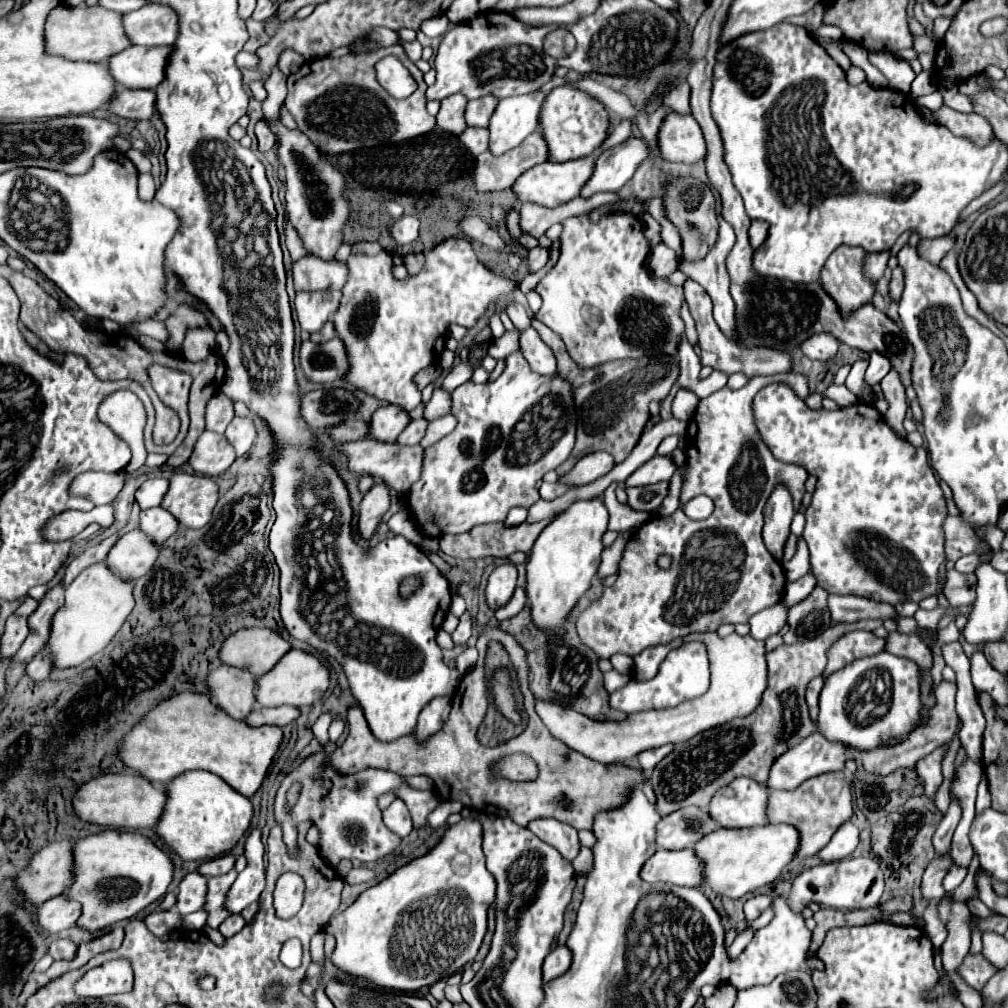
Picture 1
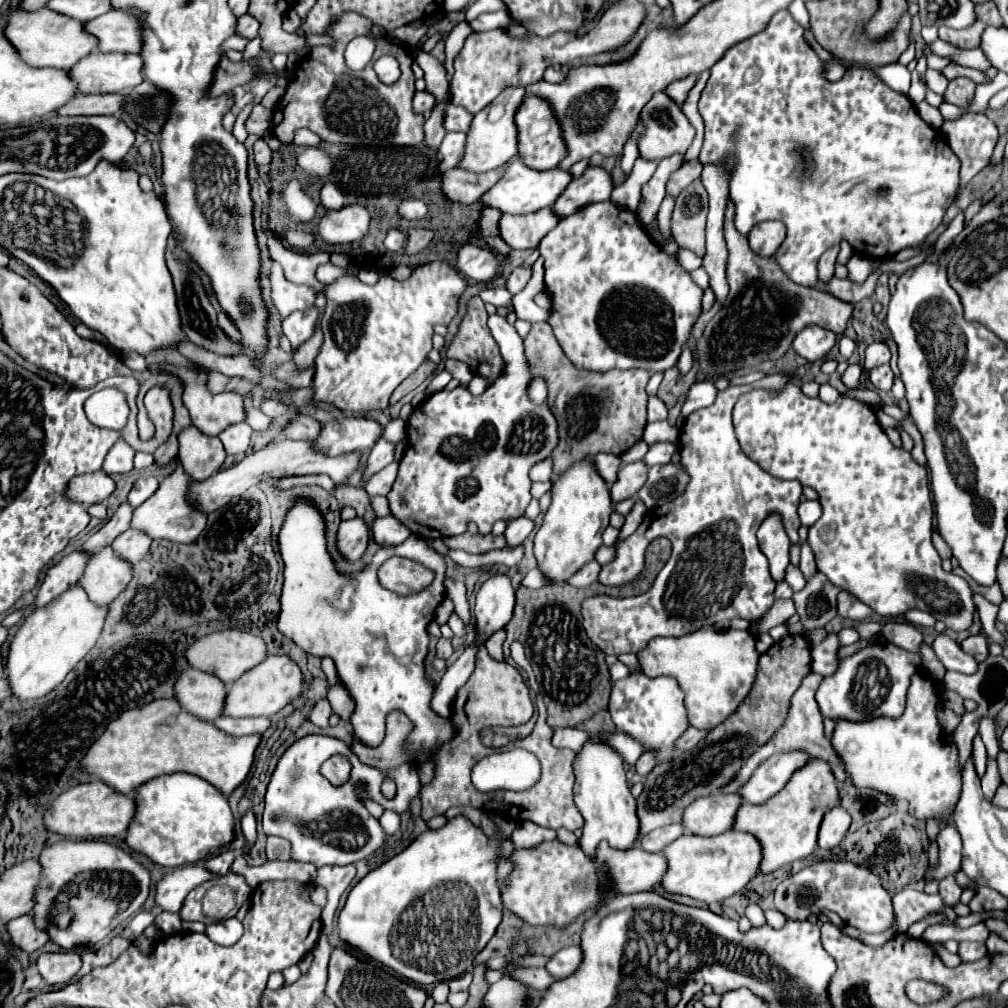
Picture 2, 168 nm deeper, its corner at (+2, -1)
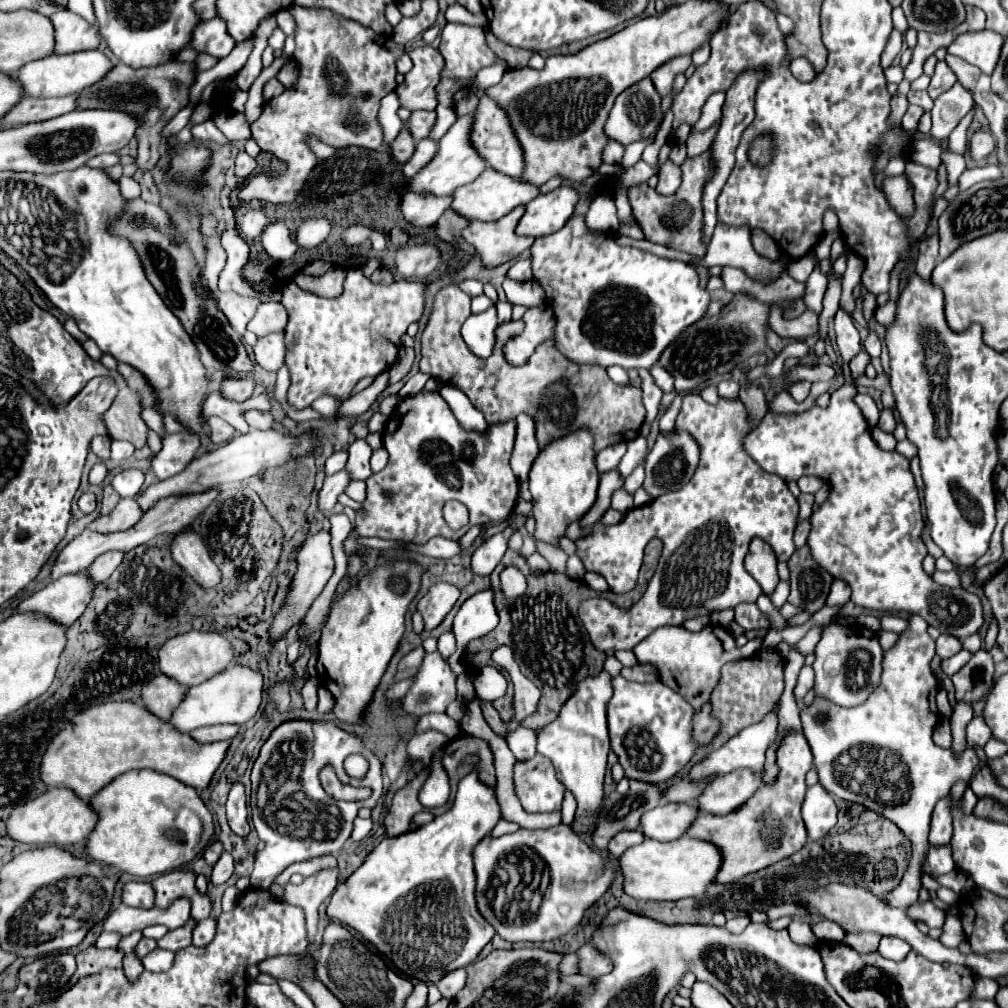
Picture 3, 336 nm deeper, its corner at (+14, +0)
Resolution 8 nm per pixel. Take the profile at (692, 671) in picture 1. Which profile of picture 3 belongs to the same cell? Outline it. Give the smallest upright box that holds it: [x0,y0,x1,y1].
[608,676,696,784]

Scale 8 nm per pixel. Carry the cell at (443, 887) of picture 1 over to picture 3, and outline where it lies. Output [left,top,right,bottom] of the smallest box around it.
[328,772,500,984]

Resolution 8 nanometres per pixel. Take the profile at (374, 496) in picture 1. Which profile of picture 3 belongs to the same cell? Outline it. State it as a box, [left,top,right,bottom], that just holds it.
[270,530,334,642]

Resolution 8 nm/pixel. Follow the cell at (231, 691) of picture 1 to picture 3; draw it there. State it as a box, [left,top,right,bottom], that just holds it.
[142,674,188,722]

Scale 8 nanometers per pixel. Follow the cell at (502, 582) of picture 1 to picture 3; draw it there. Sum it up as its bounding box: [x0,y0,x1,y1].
[446,590,498,674]

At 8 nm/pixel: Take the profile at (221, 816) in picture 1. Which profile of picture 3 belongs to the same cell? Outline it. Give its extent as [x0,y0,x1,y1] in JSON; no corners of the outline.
[84,770,214,876]

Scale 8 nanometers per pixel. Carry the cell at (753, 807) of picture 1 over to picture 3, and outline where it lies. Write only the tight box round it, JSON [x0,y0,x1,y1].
[640,802,698,842]

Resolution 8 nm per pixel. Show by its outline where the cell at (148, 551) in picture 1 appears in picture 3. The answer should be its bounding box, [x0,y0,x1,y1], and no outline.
[18,572,96,626]

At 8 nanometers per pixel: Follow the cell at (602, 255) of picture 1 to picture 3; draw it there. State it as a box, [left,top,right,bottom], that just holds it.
[530,216,710,368]

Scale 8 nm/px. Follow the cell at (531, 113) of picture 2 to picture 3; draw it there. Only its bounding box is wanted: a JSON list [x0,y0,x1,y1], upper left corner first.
[472,96,524,178]

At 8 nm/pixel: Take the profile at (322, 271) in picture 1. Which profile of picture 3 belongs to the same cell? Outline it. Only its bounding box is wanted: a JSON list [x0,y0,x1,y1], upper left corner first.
[248,302,288,338]

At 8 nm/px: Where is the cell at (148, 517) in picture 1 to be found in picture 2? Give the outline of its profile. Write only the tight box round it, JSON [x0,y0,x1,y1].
[112,529,152,565]

